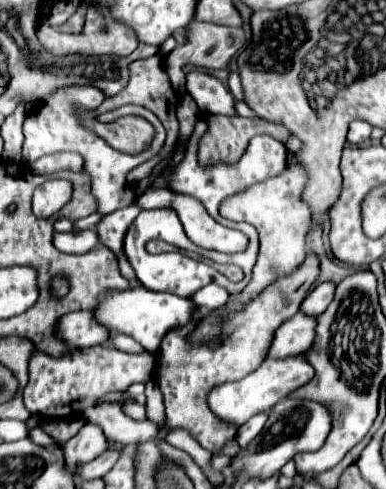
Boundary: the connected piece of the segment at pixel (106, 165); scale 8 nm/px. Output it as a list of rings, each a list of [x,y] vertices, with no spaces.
[[[72,84],[72,86],[62,86],[58,90],[54,90],[48,100],[44,100],[40,106],[40,102],[34,108],[34,114],[30,112],[24,120],[24,150],[22,150],[22,162],[24,164],[32,164],[42,156],[48,154],[56,154],[56,152],[76,152],[84,158],[84,168],[86,174],[90,176],[90,188],[92,194],[96,198],[98,204],[98,214],[110,214],[112,210],[124,208],[128,204],[132,204],[134,196],[130,194],[130,186],[126,186],[126,174],[142,164],[142,158],[134,156],[134,154],[124,154],[114,150],[112,146],[108,146],[102,138],[98,138],[94,132],[82,128],[78,124],[78,120],[72,114],[72,104],[80,104],[84,108],[98,108],[104,102],[104,94],[94,88],[94,86],[86,86],[86,84]]]

